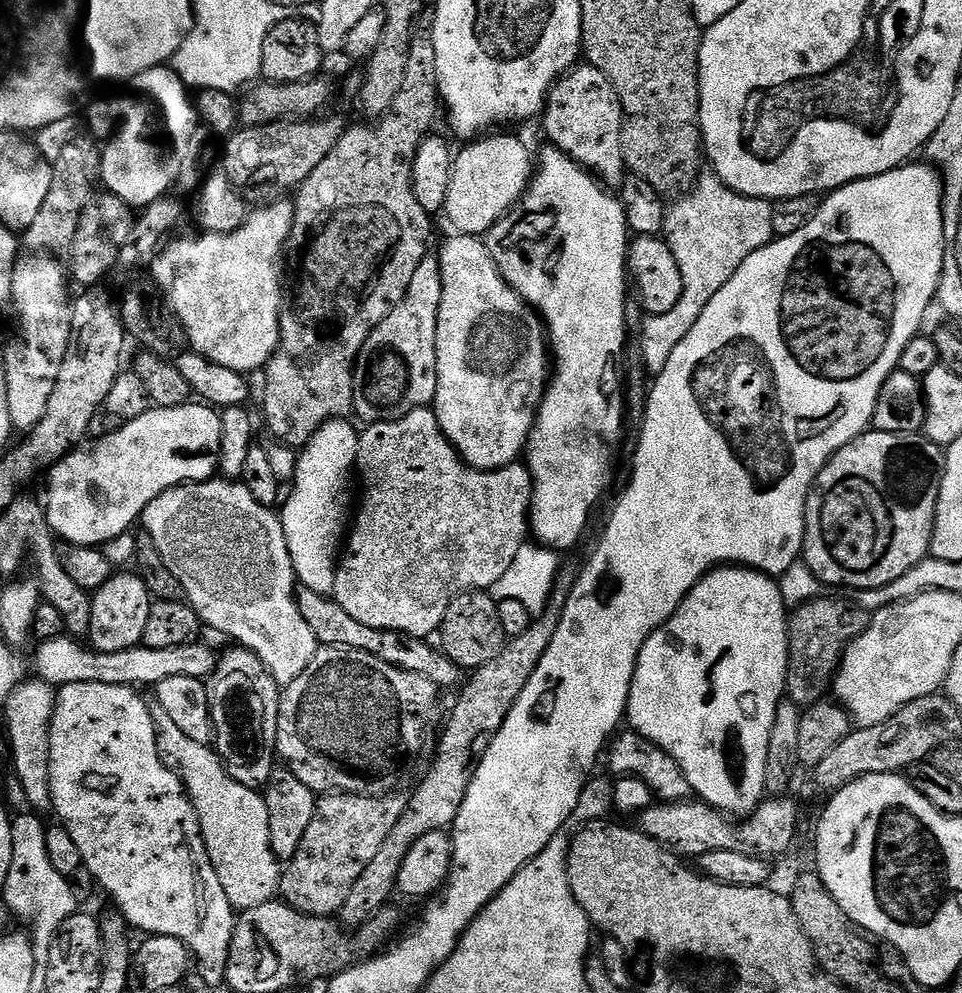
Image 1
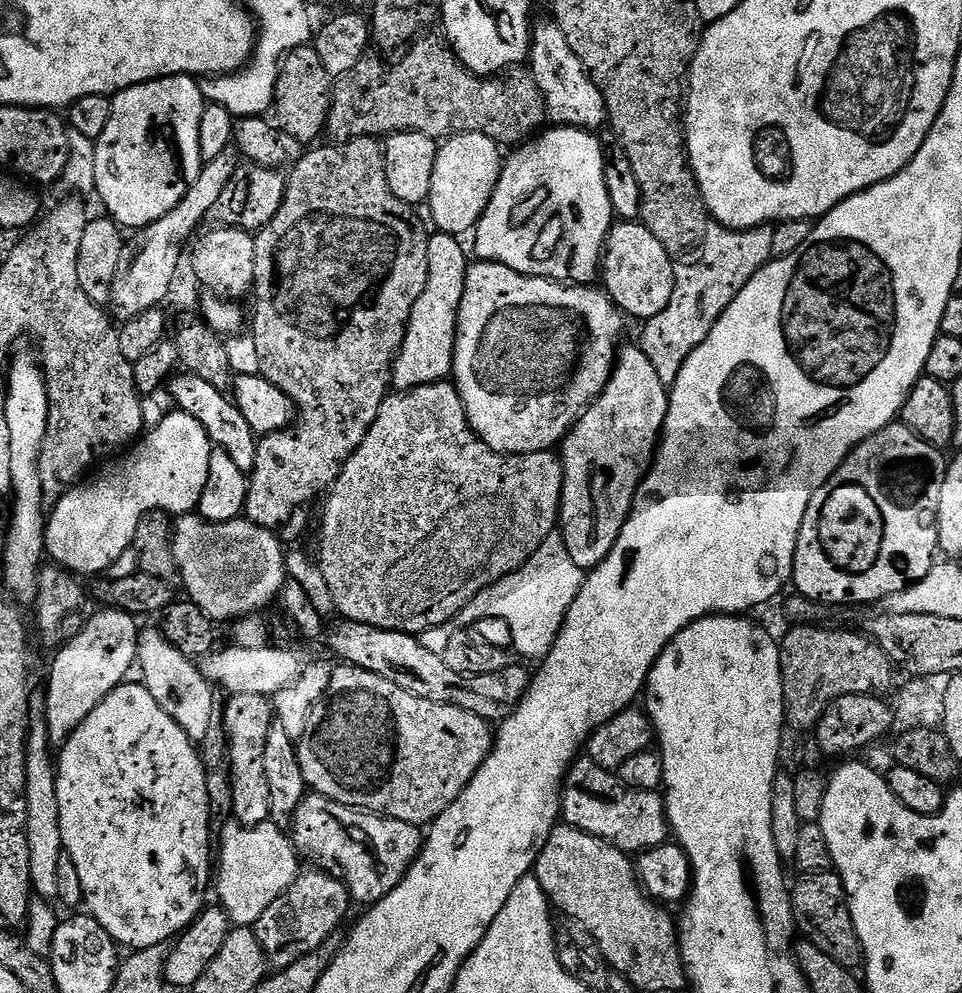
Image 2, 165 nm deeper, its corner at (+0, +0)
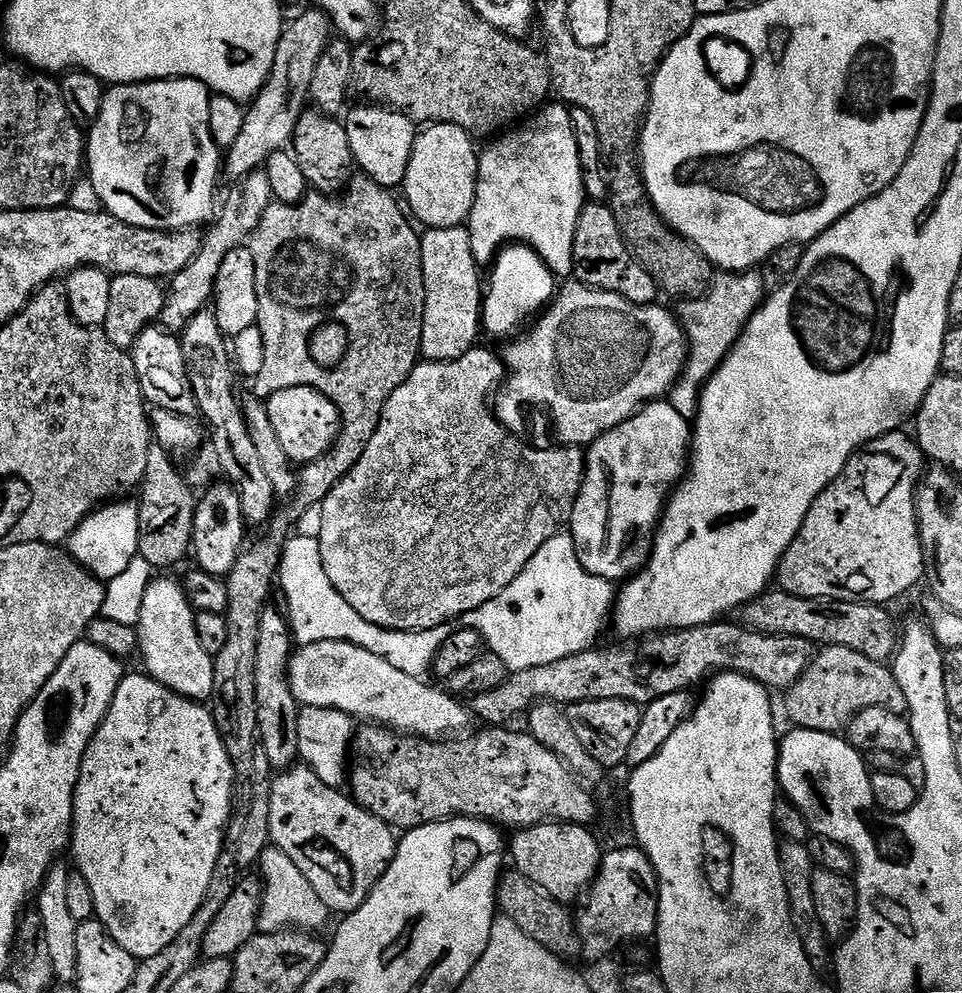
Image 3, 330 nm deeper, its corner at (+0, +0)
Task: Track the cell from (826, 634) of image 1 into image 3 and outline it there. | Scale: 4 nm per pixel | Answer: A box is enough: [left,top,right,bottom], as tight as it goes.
[787,646,910,734]

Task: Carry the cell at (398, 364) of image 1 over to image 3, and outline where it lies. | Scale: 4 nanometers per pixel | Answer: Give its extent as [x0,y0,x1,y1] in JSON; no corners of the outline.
[420,227,482,362]

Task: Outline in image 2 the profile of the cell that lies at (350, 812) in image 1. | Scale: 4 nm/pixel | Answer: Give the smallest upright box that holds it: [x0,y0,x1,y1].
[254,871,350,970]

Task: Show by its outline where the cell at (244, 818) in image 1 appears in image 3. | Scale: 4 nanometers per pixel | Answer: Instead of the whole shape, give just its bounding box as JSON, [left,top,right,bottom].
[257,846,330,933]

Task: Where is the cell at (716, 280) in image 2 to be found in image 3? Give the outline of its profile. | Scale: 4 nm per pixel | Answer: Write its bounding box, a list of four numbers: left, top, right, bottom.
[670,271,766,421]

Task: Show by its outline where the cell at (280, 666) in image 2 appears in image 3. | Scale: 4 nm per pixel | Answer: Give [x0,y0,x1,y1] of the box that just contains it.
[288,642,474,742]

